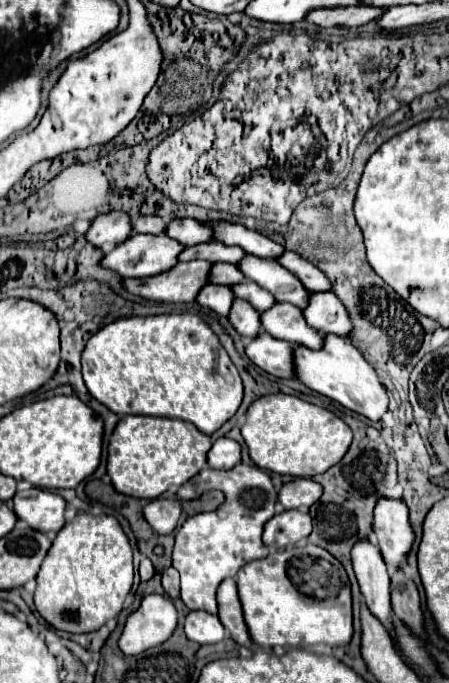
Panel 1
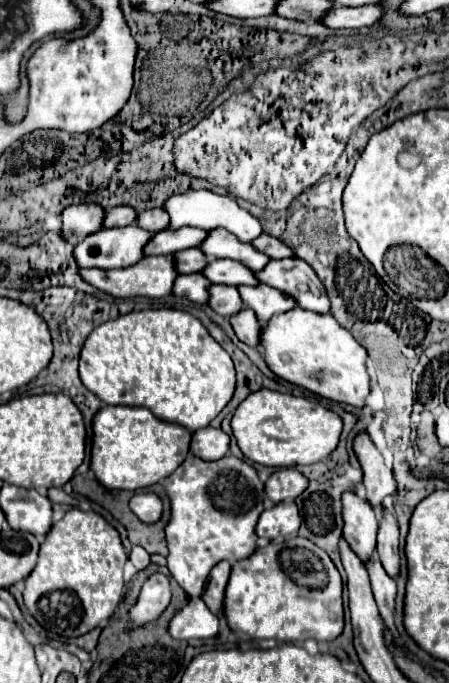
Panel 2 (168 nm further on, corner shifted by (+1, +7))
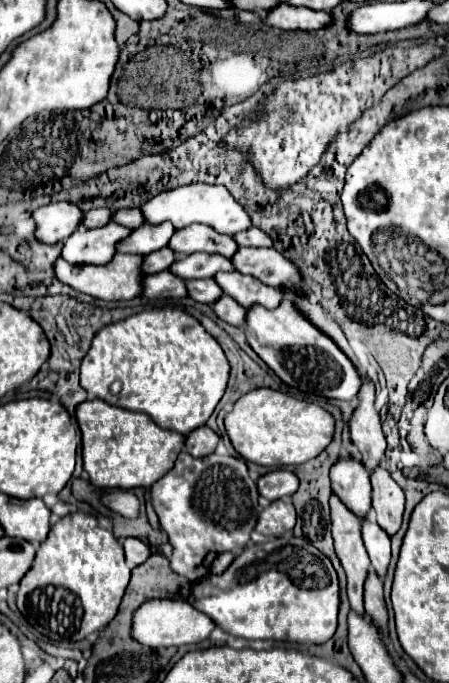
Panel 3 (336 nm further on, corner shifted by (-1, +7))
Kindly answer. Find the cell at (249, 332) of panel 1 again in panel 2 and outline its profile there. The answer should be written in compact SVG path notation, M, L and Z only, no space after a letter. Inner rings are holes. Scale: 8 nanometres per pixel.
M210 284L208 294L210 294L208 306L222 316L232 316L232 312L244 308L242 300L240 300L240 294L236 292L236 286L228 288L224 284Z

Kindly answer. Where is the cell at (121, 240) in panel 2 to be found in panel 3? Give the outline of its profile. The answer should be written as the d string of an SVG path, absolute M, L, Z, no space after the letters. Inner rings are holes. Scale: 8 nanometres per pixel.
M114 222L102 228L74 232L62 248L62 258L70 264L108 264L116 254L118 240L126 236L130 236L130 228Z

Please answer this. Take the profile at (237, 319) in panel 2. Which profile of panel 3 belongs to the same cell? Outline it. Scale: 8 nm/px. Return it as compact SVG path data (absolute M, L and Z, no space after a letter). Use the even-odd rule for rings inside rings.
M226 294L214 304L214 312L220 320L224 320L232 326L242 326L246 322L246 308L242 308L234 298L230 298Z

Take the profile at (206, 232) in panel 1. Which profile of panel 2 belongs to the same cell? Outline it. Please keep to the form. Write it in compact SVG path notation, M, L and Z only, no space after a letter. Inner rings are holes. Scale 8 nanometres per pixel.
M154 208L154 210L142 210L136 216L136 224L148 232L160 232L164 228L168 228L168 216L162 208Z

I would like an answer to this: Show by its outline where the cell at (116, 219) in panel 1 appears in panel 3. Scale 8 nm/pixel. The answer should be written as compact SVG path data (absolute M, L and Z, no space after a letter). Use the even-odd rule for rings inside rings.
M58 202L38 208L32 218L38 224L36 238L44 244L56 244L68 236L72 236L82 224L84 212L70 202Z

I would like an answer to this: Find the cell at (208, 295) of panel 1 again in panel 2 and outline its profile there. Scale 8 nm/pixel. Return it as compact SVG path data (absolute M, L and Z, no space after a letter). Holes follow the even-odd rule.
M180 274L174 280L172 294L180 298L188 298L190 302L196 304L206 304L208 302L208 280L200 274Z

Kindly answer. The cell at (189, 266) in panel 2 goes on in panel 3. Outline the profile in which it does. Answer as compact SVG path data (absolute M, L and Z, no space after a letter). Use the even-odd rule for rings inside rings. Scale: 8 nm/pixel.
M162 248L160 252L152 252L148 256L144 256L144 272L146 274L156 274L162 270L170 270L170 264L174 264L176 256L170 248Z

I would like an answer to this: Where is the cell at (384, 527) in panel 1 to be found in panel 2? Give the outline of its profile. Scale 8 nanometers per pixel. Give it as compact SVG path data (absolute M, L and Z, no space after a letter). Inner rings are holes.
M356 434L352 440L352 448L364 472L366 498L374 508L380 508L380 504L388 502L396 494L396 482L392 470L384 464L380 450L374 446L370 436Z

